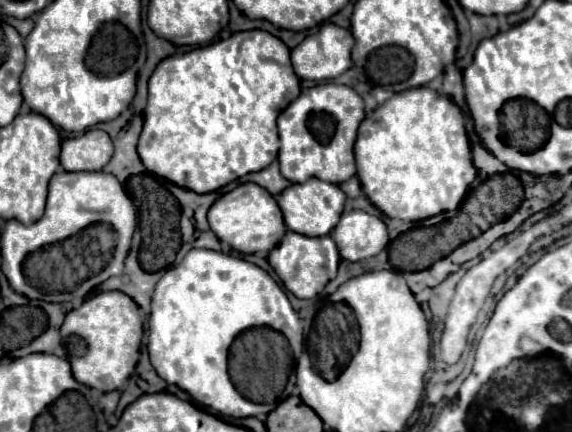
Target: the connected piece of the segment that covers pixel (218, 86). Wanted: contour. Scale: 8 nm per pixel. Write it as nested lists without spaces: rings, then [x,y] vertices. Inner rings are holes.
[[[247,30],[247,32],[235,32],[233,36],[229,36],[227,40],[219,40],[201,48],[193,48],[189,52],[183,54],[175,54],[169,56],[165,60],[161,60],[153,72],[153,76],[149,78],[149,100],[147,100],[147,108],[145,108],[145,124],[143,124],[143,132],[139,136],[139,146],[137,152],[145,164],[145,168],[161,178],[171,180],[173,184],[193,190],[197,194],[207,194],[207,192],[215,192],[223,186],[227,186],[229,182],[249,174],[249,172],[259,172],[263,168],[267,168],[279,152],[279,134],[277,134],[277,116],[283,108],[287,108],[287,104],[291,100],[295,100],[301,94],[301,82],[295,76],[295,70],[291,68],[291,60],[289,60],[289,48],[275,38],[273,34],[265,32],[265,30]]]

